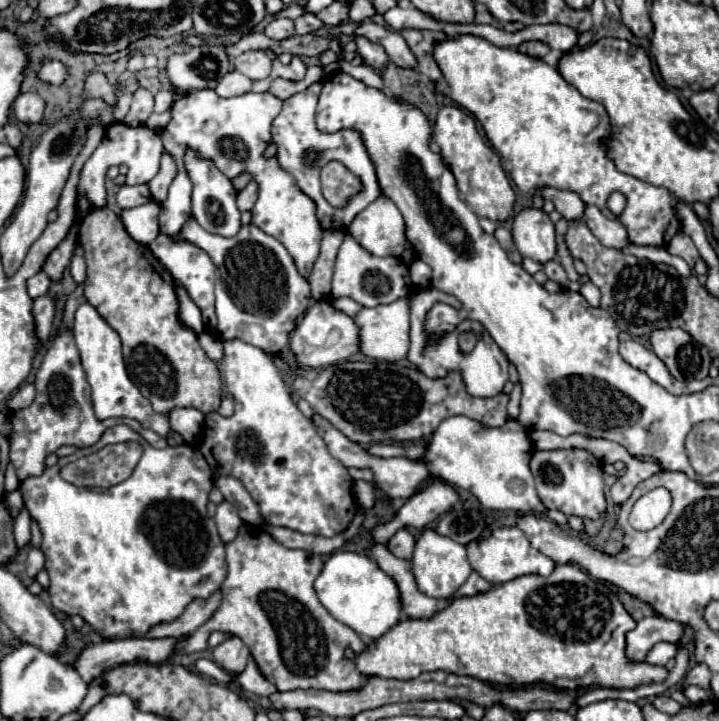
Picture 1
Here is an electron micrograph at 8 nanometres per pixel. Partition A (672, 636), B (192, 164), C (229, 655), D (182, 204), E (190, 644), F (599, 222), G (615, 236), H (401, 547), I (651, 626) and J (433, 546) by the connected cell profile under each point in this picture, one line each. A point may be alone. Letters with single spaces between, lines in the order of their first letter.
A I
B
C
D
E
F G
H
J

